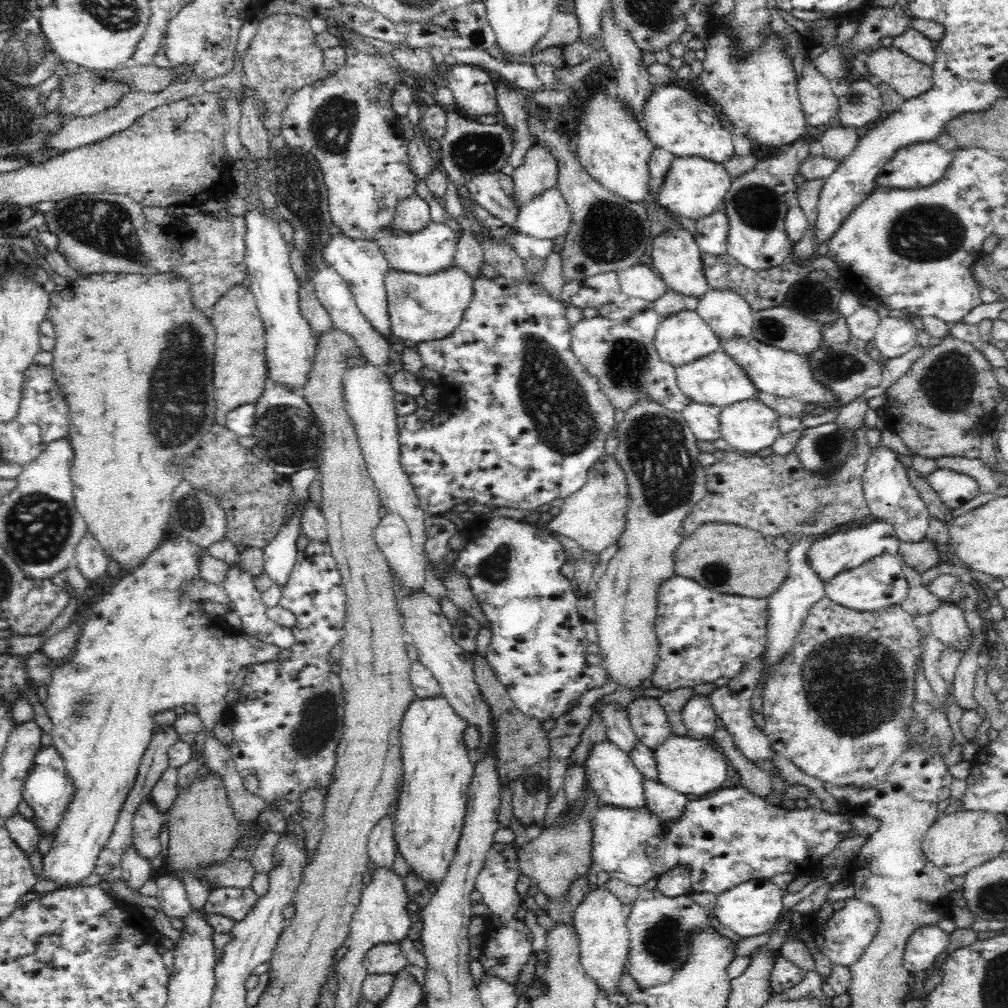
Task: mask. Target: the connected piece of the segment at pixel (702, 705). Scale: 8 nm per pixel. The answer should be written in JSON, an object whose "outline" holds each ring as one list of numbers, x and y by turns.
{"outline":[[694,695,684,705,681,712,682,722,688,729,687,734,694,740,710,738,715,733,717,714,706,695]]}

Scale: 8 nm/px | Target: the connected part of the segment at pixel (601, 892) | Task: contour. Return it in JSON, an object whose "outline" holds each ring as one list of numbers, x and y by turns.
{"outline":[[598,882,595,889,591,888,586,893,573,914,572,923,580,941,580,965,597,985,602,997,605,997,605,992,620,994,618,984,628,966,629,930,625,923,626,916,622,913,622,906,620,899,607,890,604,883]]}

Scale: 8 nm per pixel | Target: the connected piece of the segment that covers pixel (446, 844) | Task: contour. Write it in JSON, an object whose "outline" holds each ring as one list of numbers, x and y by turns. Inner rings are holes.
{"outline":[[444,695,428,698,416,697,406,709,401,725,401,759,404,780,397,798,397,810,394,817,394,831,397,850,406,859,426,885,439,882,447,873,456,854,457,844,463,829,463,820,467,811,468,786,472,780,475,765,468,758,468,747,464,743,464,730,468,723,462,719]]}

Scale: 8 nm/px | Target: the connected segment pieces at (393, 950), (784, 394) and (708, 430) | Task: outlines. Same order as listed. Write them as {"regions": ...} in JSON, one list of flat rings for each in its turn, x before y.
{"regions":[[[399,943,376,944,365,955,361,963,368,974,394,974,409,965]],[[734,337,733,339,719,339,720,350,732,357,746,376,754,384,757,392,765,392,777,398,800,399,807,404,822,406,828,404,828,408,841,408,842,405,834,404,838,398,831,393,831,388,826,388,816,380,812,372,811,364,805,355,764,344,754,337]],[[690,401,681,413,697,440,712,442,721,438,720,411,721,406]]]}

